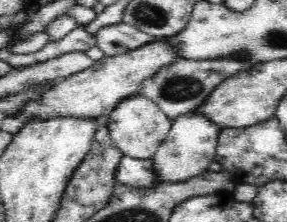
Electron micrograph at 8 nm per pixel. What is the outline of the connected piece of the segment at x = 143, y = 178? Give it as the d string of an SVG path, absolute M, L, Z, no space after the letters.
M123 155L115 175L115 181L136 187L154 185L157 181L154 173L154 160L136 159Z

